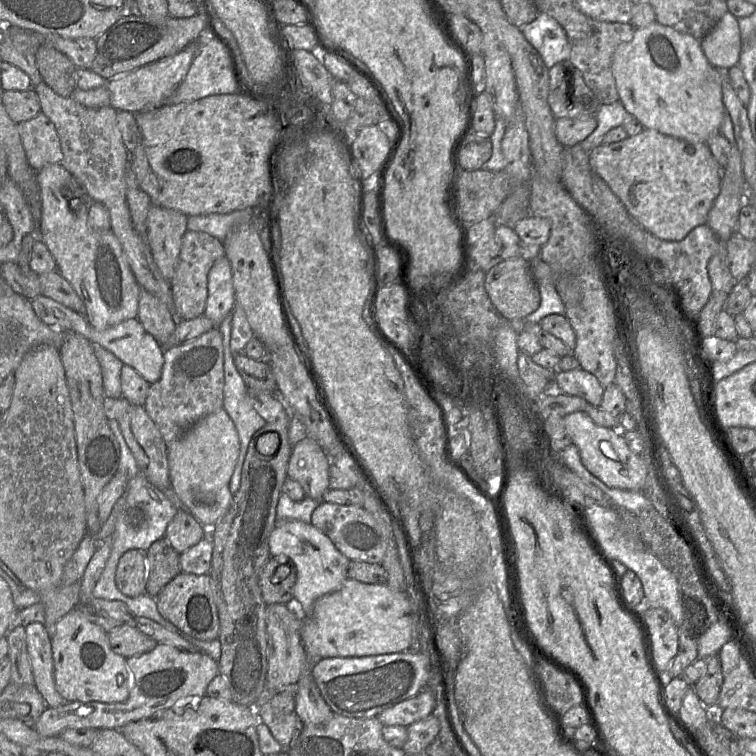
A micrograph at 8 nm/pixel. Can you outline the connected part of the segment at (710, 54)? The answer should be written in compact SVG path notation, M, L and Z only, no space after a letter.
M727 11L716 26L700 40L709 63L716 69L730 69L738 64L742 42L737 18Z

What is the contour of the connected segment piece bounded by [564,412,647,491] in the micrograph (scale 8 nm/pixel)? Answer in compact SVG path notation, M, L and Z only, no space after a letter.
M574 412L564 417L564 425L573 444L580 452L583 465L595 477L611 488L639 491L647 476L647 464L630 450L619 429L597 425L586 412Z

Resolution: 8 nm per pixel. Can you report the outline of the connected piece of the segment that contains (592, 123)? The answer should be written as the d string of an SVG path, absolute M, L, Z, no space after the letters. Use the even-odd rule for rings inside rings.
M595 113L579 118L559 118L555 120L554 132L558 142L565 148L581 143L597 127Z

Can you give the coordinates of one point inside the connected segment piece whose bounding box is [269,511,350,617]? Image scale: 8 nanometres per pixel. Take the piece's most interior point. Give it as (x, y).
(321, 568)

